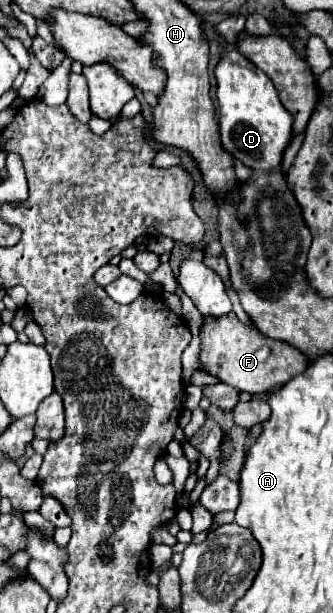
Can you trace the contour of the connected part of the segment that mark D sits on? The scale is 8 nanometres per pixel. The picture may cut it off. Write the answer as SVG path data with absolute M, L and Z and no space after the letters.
M236 47L222 53L214 69L218 87L216 101L220 111L220 141L228 153L252 169L274 169L292 139L292 115L282 107L272 81L252 65Z

